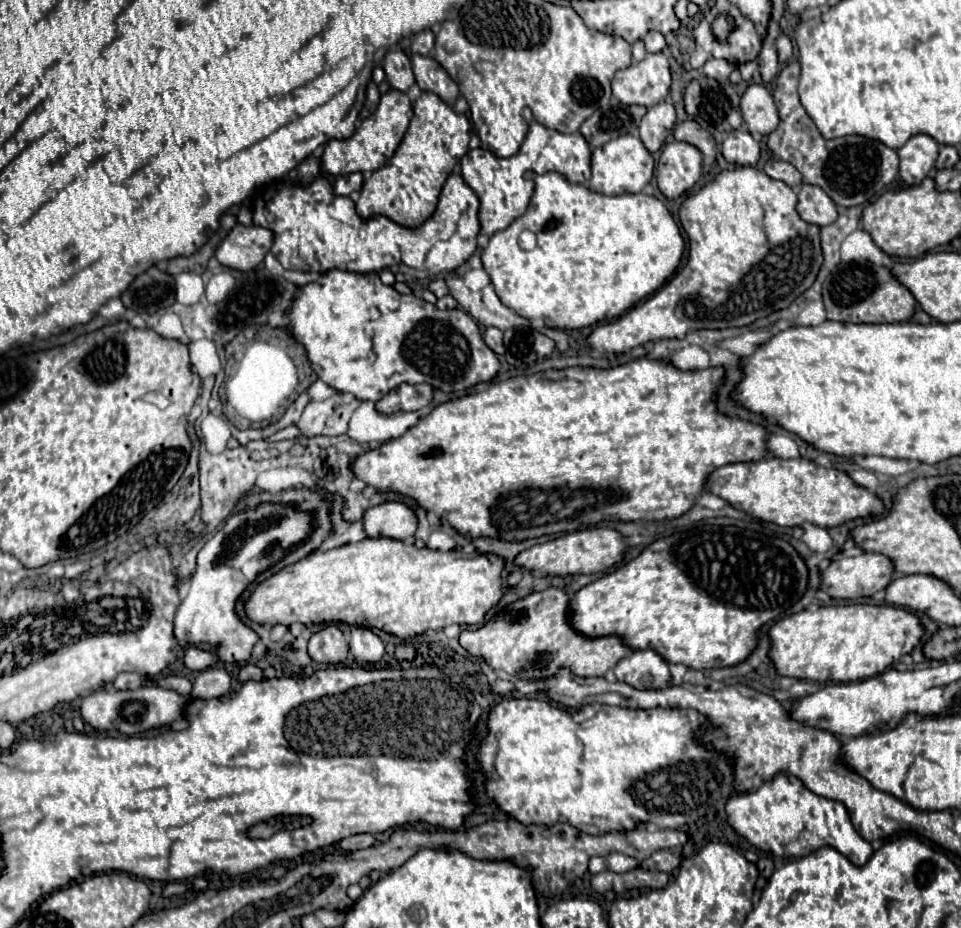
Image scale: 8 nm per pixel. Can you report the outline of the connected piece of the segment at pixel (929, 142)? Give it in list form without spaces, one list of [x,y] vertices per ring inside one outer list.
[[[917,134],[903,148],[897,150],[899,154],[899,176],[907,184],[917,184],[925,176],[931,174],[935,168],[939,144],[927,136],[927,134]]]

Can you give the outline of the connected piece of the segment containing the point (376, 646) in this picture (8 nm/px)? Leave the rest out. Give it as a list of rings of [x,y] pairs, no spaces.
[[[351,628],[349,632],[349,650],[357,662],[379,662],[385,654],[385,646],[379,636],[369,628]]]

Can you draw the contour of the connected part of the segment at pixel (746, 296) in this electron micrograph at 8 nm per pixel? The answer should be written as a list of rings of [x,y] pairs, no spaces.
[[[737,166],[735,170],[719,172],[711,182],[687,196],[679,206],[679,222],[689,238],[689,258],[683,270],[679,270],[641,306],[637,304],[631,308],[629,314],[595,328],[595,332],[589,336],[589,344],[599,352],[607,350],[611,354],[625,354],[649,340],[685,338],[689,330],[699,328],[745,326],[775,310],[787,308],[815,282],[823,262],[819,228],[815,224],[803,222],[795,210],[795,204],[797,194],[787,184],[765,176],[765,172],[753,166]]]

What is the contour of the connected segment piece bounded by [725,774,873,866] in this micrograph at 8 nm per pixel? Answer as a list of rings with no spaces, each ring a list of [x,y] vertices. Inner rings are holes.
[[[779,774],[753,792],[731,796],[725,804],[725,812],[729,826],[737,834],[755,848],[771,852],[773,856],[801,858],[827,844],[845,854],[853,864],[863,866],[873,854],[871,844],[855,832],[847,808],[841,802],[813,794],[791,774]]]

